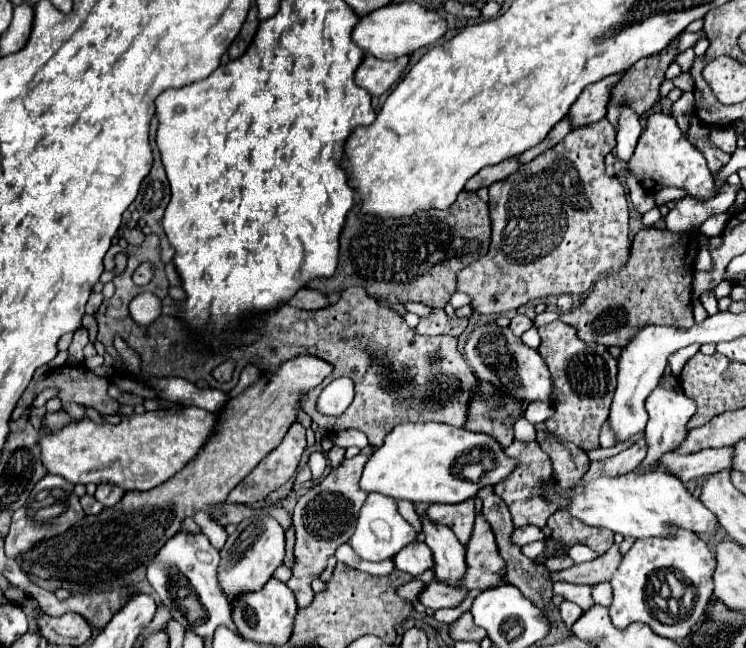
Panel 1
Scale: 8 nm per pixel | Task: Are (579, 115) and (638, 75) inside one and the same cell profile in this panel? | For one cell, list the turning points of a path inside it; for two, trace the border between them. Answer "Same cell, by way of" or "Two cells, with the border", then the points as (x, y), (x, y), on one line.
Two cells, with the border (606, 118), (607, 106), (609, 100), (611, 100), (614, 87), (616, 86), (616, 83), (619, 83), (623, 79), (624, 73)

